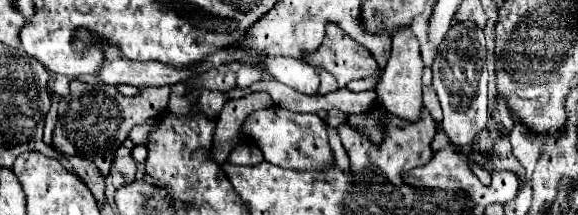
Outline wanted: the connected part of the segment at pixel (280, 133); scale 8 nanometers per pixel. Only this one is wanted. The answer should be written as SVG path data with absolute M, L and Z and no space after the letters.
M275 107L255 111L241 125L251 141L263 151L265 161L279 165L283 169L295 171L325 171L335 165L335 155L329 145L327 125L315 113L291 113L287 109Z

